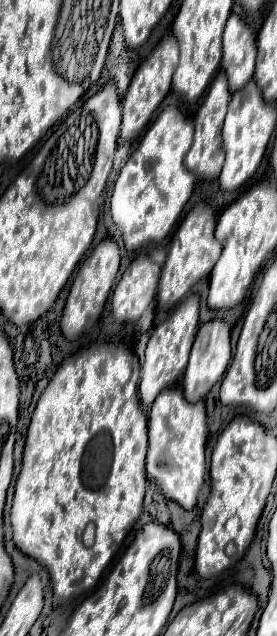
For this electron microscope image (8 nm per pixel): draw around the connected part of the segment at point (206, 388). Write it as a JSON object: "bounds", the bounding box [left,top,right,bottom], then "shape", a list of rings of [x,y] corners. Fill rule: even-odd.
{"bounds":[182,318,230,404],"shape":[[[220,318],[210,320],[204,326],[200,326],[200,330],[196,334],[196,342],[192,346],[190,362],[184,372],[182,388],[184,388],[186,400],[192,404],[198,400],[204,400],[208,396],[208,392],[212,390],[212,386],[224,376],[228,362],[230,362],[230,326]]]}

